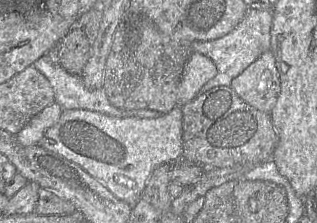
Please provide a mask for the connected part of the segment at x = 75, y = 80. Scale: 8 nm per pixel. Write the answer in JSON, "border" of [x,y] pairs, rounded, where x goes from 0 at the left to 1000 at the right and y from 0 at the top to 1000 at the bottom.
{"border":[[[148,242],[101,296],[151,354],[170,404],[170,448],[199,493],[262,489],[356,525],[495,529],[511,516],[467,489],[391,493],[363,480],[341,448],[325,390],[297,404],[271,395],[259,336],[211,323],[186,283],[164,278]]]}

